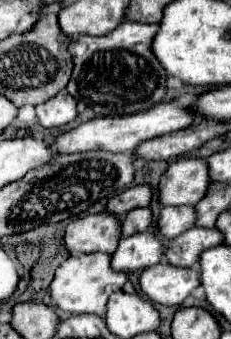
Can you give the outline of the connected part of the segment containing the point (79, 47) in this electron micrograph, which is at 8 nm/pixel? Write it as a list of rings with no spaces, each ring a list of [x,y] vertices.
[[[122,20],[106,36],[82,34],[76,40],[72,40],[68,50],[72,54],[74,68],[72,68],[70,82],[66,84],[66,92],[74,96],[78,102],[92,108],[96,114],[122,116],[122,114],[136,114],[136,112],[154,108],[164,98],[164,92],[166,92],[166,70],[162,70],[162,66],[158,66],[158,60],[154,60],[154,54],[150,54],[150,42],[156,30],[158,30],[156,24],[138,24],[138,22]]]

